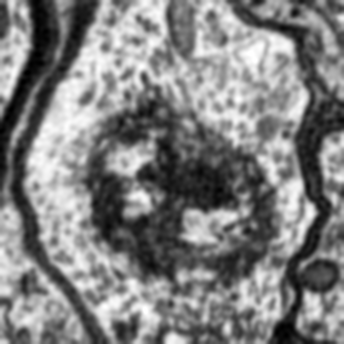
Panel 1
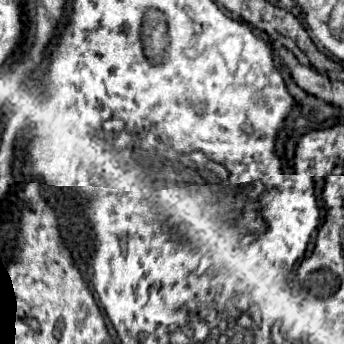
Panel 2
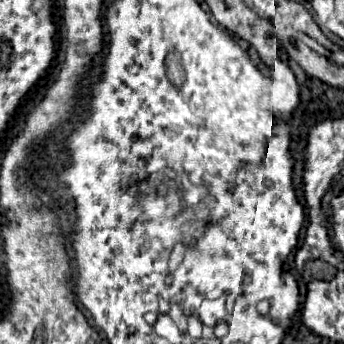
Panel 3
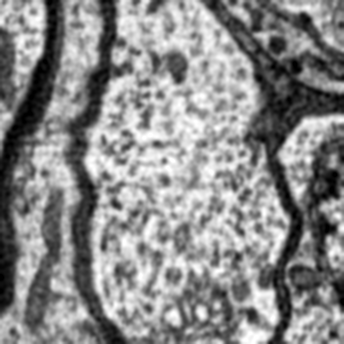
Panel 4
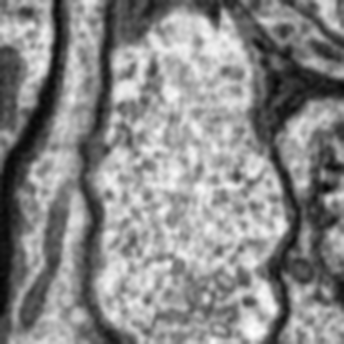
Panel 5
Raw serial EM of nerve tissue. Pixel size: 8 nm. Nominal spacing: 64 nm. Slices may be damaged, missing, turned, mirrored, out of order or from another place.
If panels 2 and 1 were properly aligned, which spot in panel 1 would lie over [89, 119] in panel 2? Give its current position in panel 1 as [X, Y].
[129, 116]

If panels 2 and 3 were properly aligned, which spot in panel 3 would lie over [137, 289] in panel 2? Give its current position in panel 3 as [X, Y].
[115, 293]

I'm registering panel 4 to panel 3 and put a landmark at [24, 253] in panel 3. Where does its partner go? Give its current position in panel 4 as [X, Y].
[19, 224]

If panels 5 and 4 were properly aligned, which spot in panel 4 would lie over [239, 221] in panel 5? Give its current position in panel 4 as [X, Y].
[236, 229]

